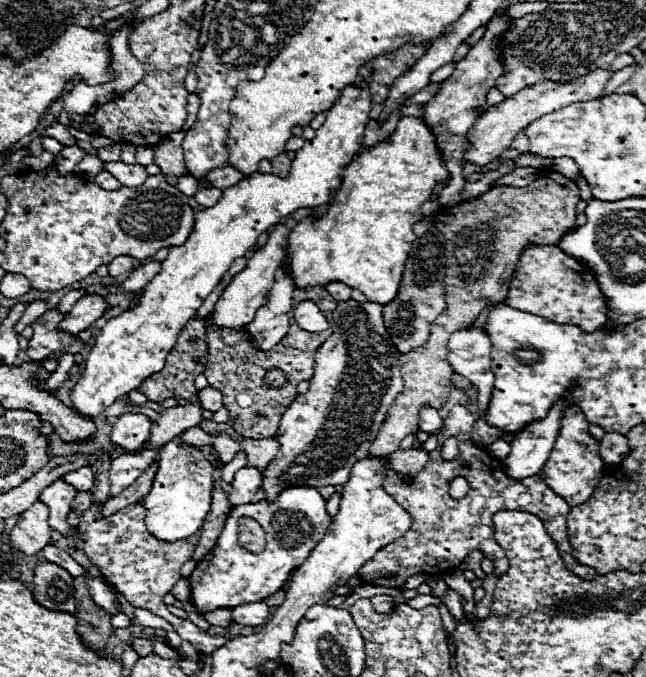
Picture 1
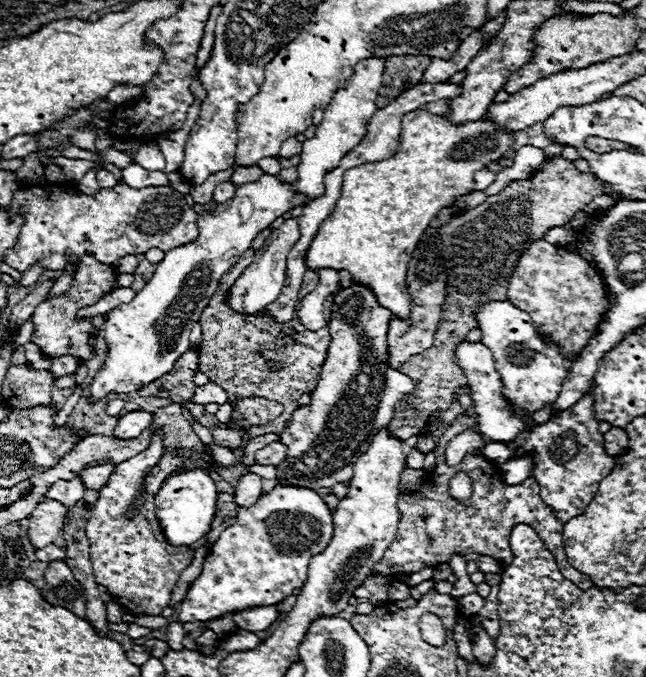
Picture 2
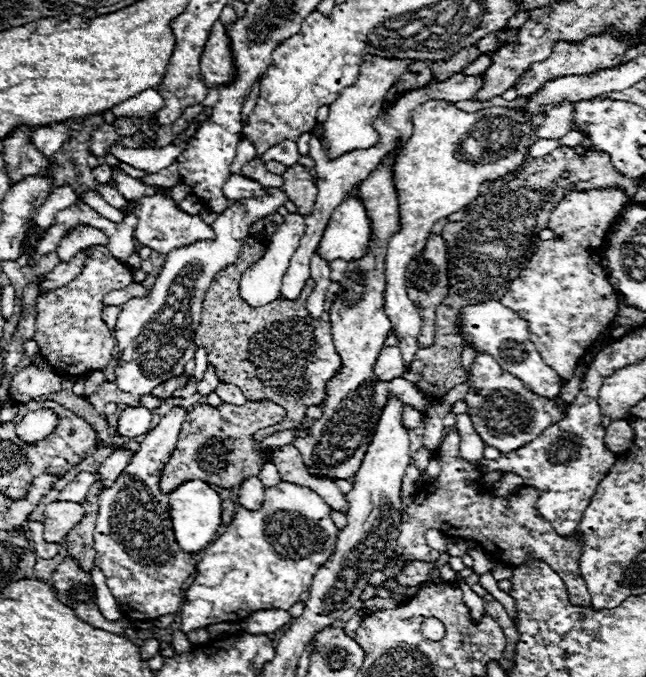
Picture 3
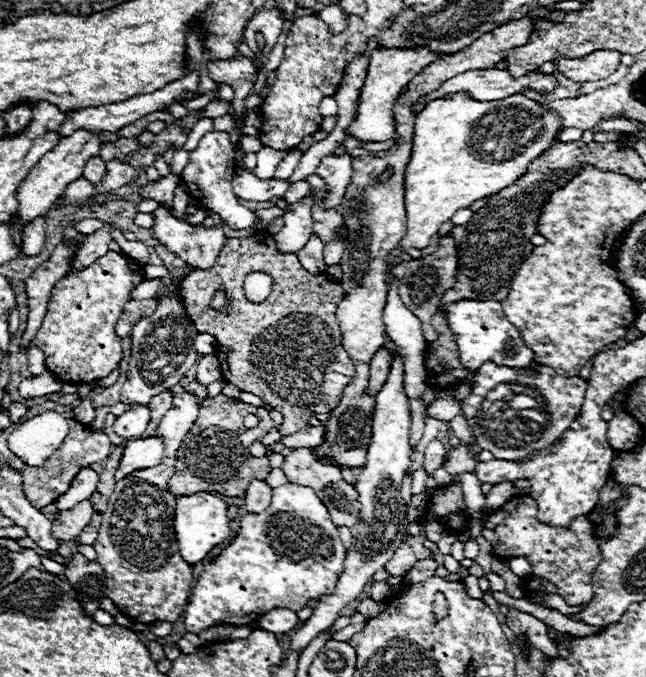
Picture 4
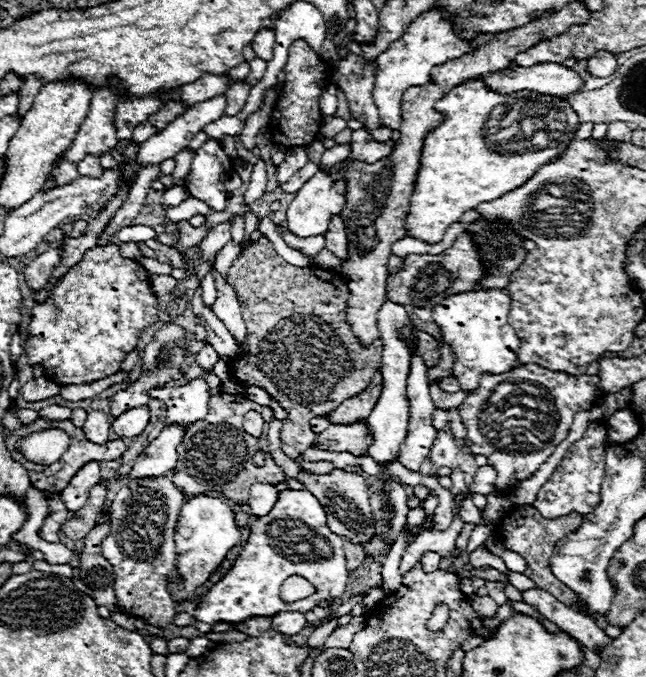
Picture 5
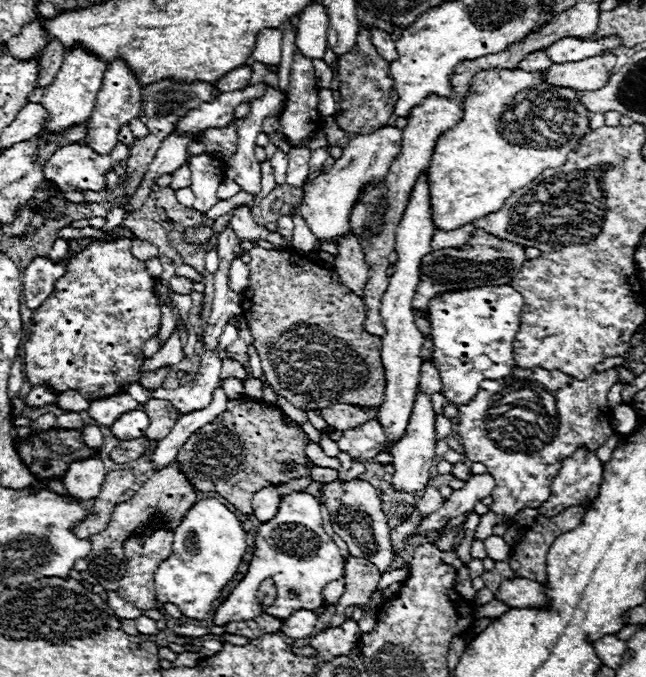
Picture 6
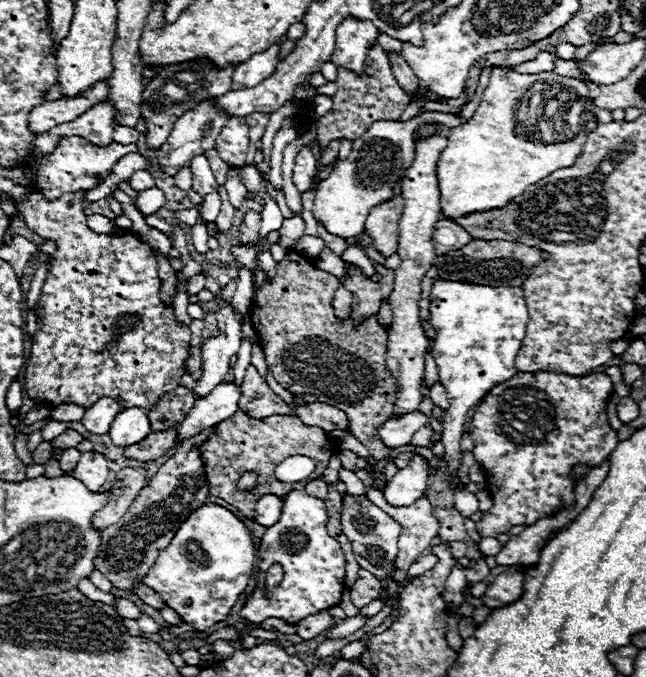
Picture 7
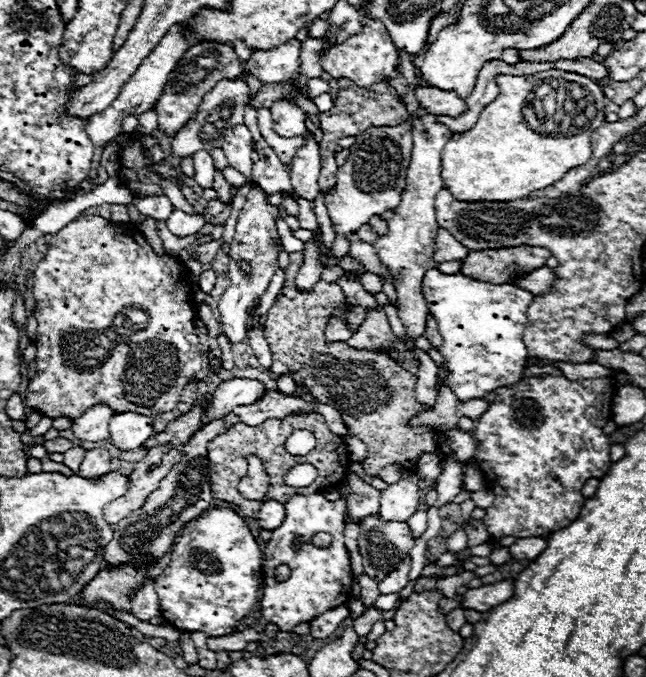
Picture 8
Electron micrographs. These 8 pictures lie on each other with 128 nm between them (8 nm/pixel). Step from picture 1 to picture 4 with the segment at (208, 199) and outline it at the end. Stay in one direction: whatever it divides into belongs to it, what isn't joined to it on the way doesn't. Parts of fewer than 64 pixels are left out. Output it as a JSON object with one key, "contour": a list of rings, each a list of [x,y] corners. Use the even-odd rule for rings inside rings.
{"contour":[[[236,170],[232,176],[232,192],[238,198],[244,200],[254,200],[254,202],[262,202],[262,200],[270,200],[272,196],[282,198],[286,194],[286,190],[292,184],[286,180],[258,180],[252,172],[248,170]]]}

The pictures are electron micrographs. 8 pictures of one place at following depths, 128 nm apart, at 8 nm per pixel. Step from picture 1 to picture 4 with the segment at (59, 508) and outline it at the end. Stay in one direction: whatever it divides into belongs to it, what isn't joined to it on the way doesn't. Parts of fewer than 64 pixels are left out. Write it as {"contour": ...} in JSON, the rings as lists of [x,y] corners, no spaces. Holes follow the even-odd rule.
{"contour":[[[84,468],[76,474],[76,478],[72,480],[70,484],[70,490],[64,492],[62,496],[58,496],[56,500],[56,506],[60,510],[68,510],[68,508],[74,508],[78,502],[86,500],[92,496],[92,492],[96,490],[96,484],[98,484],[98,474],[92,470],[92,468]]]}

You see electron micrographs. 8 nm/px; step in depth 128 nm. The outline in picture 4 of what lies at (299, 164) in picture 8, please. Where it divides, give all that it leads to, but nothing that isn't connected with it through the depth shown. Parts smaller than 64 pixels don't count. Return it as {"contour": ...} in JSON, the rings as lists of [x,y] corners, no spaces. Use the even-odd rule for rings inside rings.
{"contour":[[[292,148],[292,150],[288,152],[288,156],[276,166],[274,178],[278,178],[278,180],[286,180],[286,178],[290,178],[290,176],[294,174],[294,168],[296,168],[296,164],[298,164],[300,158],[302,158],[302,150]]]}

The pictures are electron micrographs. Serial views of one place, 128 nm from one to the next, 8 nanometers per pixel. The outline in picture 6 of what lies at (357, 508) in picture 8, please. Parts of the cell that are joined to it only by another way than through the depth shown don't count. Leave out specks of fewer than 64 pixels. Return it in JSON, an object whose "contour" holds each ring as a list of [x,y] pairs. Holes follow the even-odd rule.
{"contour":[[[308,444],[306,456],[308,456],[314,464],[318,464],[318,466],[322,466],[322,468],[332,468],[332,470],[338,470],[338,468],[340,468],[340,460],[326,456],[318,444]]]}

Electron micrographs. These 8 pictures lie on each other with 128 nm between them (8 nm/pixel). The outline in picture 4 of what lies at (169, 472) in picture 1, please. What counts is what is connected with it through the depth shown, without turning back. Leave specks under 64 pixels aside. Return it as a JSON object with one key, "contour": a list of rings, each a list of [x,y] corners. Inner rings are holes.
{"contour":[[[196,492],[190,496],[178,496],[176,502],[176,518],[174,518],[174,530],[176,530],[176,542],[178,550],[190,566],[202,562],[212,548],[222,544],[230,538],[230,518],[228,518],[228,506],[210,492]]]}

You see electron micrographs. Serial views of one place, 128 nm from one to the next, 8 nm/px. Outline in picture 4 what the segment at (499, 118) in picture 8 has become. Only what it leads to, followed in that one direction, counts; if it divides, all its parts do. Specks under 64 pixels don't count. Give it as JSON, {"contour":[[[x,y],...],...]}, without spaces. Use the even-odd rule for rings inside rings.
{"contour":[[[458,92],[448,94],[444,98],[436,98],[426,104],[426,108],[416,118],[414,126],[414,148],[410,162],[406,166],[406,208],[408,208],[408,230],[404,240],[400,242],[406,252],[410,246],[428,248],[430,238],[438,232],[442,222],[448,222],[452,214],[460,208],[468,208],[472,202],[480,198],[488,198],[498,194],[510,184],[516,184],[520,176],[524,176],[528,164],[540,156],[546,148],[556,144],[558,134],[562,130],[560,114],[544,104],[526,98],[524,94],[508,96],[504,100],[472,100],[470,94]],[[472,146],[490,146],[490,162],[482,160],[480,152],[472,150]]]}

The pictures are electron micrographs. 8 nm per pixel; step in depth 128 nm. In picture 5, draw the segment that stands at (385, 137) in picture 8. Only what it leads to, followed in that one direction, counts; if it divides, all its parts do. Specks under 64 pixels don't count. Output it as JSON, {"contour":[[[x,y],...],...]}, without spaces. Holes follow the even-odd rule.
{"contour":[[[354,130],[352,140],[350,140],[350,162],[368,162],[374,164],[382,160],[384,156],[392,154],[394,142],[376,142],[366,130]],[[316,172],[300,188],[296,198],[288,204],[288,210],[286,210],[288,230],[300,238],[318,236],[318,234],[324,236],[324,232],[328,232],[328,224],[330,224],[332,216],[342,214],[344,202],[346,202],[346,176],[342,176],[340,180],[332,180],[332,176],[328,176],[326,172]]]}

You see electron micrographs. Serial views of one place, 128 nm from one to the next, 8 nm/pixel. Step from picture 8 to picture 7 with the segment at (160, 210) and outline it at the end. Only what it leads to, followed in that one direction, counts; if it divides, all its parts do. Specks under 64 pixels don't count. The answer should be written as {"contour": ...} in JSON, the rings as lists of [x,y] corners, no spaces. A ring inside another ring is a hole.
{"contour":[[[148,188],[148,190],[142,190],[138,192],[138,198],[136,198],[136,208],[144,214],[144,216],[150,216],[150,214],[156,214],[160,208],[164,208],[166,204],[166,196],[160,188]]]}

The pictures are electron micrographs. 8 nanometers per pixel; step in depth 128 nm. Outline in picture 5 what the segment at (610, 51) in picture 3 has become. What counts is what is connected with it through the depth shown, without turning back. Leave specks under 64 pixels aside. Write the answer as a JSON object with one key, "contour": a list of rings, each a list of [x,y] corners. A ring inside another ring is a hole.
{"contour":[[[596,52],[588,62],[588,72],[598,78],[606,78],[614,74],[614,70],[616,70],[616,58],[614,54],[608,52]]]}

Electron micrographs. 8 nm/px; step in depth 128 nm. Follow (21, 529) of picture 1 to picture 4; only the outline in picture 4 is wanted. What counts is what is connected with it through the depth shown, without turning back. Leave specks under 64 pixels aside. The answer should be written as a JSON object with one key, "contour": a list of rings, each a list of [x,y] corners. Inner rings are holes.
{"contour":[[[84,500],[76,504],[72,510],[62,510],[58,520],[52,524],[52,536],[56,540],[76,540],[80,532],[90,524],[94,514],[94,506],[90,500]]]}

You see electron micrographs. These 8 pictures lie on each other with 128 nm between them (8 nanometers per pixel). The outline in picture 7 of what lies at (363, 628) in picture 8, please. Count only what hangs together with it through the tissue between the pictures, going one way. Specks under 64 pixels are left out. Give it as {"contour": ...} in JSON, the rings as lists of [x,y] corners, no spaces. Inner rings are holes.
{"contour":[[[356,614],[356,616],[352,616],[352,618],[344,620],[342,624],[334,626],[334,628],[328,632],[328,638],[346,638],[346,636],[354,634],[356,630],[360,630],[366,622],[368,622],[368,618],[364,618],[364,616]]]}

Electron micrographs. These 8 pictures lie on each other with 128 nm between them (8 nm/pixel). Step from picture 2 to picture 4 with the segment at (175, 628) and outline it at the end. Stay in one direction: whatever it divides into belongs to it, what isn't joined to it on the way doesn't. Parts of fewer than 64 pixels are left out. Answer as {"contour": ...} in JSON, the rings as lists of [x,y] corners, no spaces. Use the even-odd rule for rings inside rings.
{"contour":[[[190,632],[178,640],[178,648],[184,652],[184,654],[196,654],[198,648],[202,646],[202,640],[198,636],[192,636]]]}

